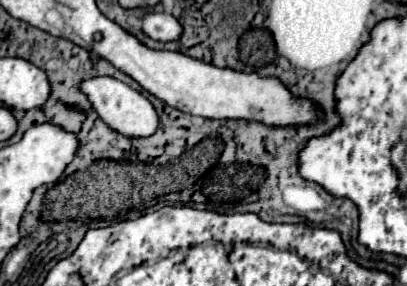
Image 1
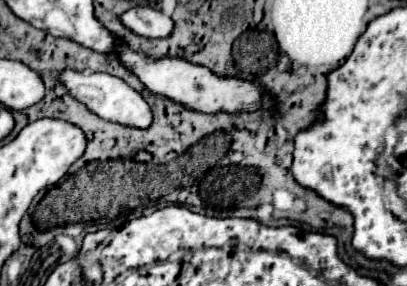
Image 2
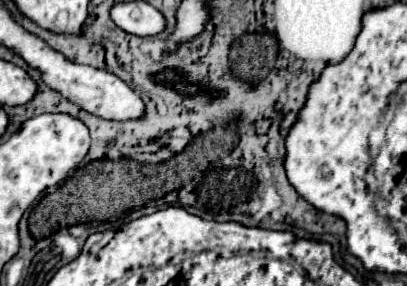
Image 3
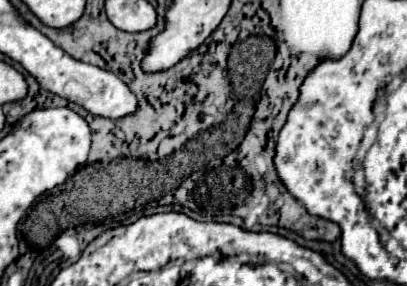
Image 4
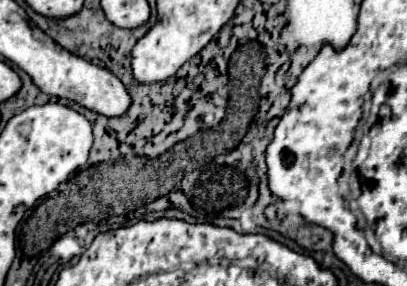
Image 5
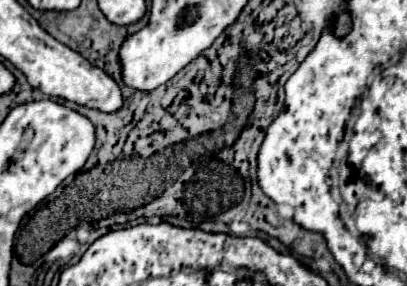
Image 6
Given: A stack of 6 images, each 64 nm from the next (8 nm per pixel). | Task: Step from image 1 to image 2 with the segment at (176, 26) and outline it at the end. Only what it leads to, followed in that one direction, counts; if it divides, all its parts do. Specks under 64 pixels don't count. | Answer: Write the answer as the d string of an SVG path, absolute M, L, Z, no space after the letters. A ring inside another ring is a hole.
M138 6L120 16L124 26L128 26L132 32L146 36L146 38L168 38L174 32L174 22L170 16L164 16L162 12L150 8L150 6Z

